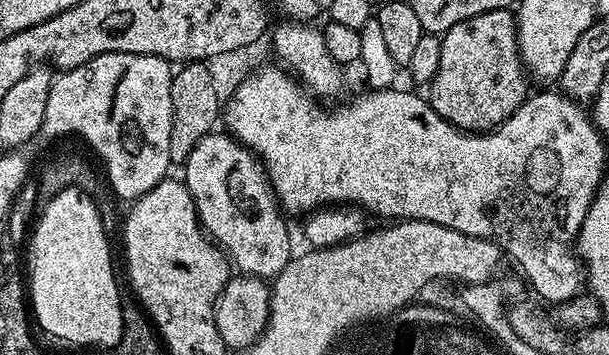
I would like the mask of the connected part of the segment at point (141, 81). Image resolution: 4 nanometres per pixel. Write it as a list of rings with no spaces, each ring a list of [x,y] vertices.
[[[109,52],[97,56],[93,60],[89,60],[85,65],[78,66],[72,70],[62,71],[52,81],[51,91],[49,92],[49,100],[45,104],[45,120],[43,121],[42,133],[48,134],[51,138],[59,138],[62,134],[80,134],[93,149],[99,153],[99,158],[103,161],[105,171],[105,179],[108,186],[111,187],[115,197],[119,200],[134,200],[142,196],[145,192],[149,192],[149,188],[153,188],[163,178],[168,177],[169,168],[172,169],[173,163],[169,156],[169,132],[173,128],[173,96],[171,95],[171,80],[173,77],[172,63],[166,62],[164,58],[158,58],[152,54],[126,54],[125,52]]]

